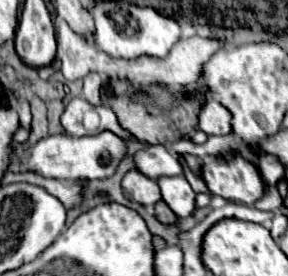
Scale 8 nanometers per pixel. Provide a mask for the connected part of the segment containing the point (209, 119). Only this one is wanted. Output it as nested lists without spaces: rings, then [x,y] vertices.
[[[208,97],[200,111],[200,129],[206,135],[228,135],[232,133],[232,113],[218,99]]]

